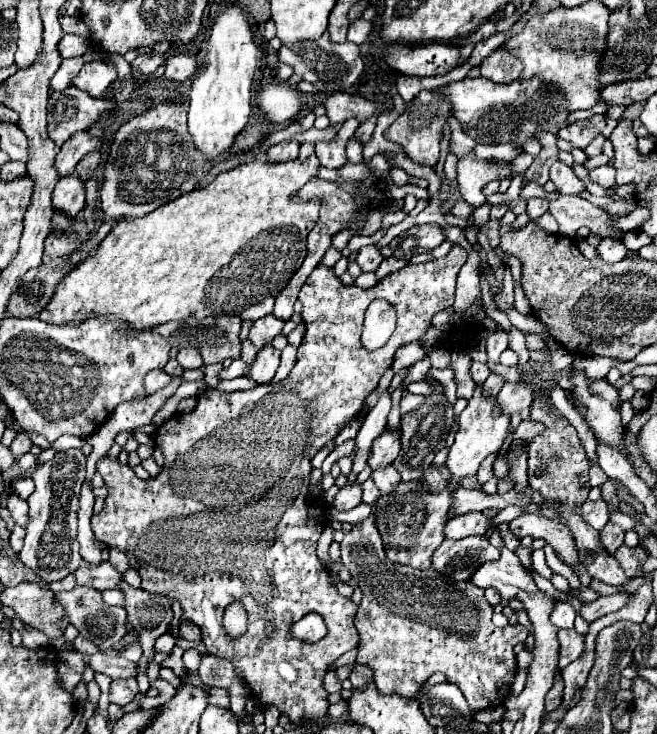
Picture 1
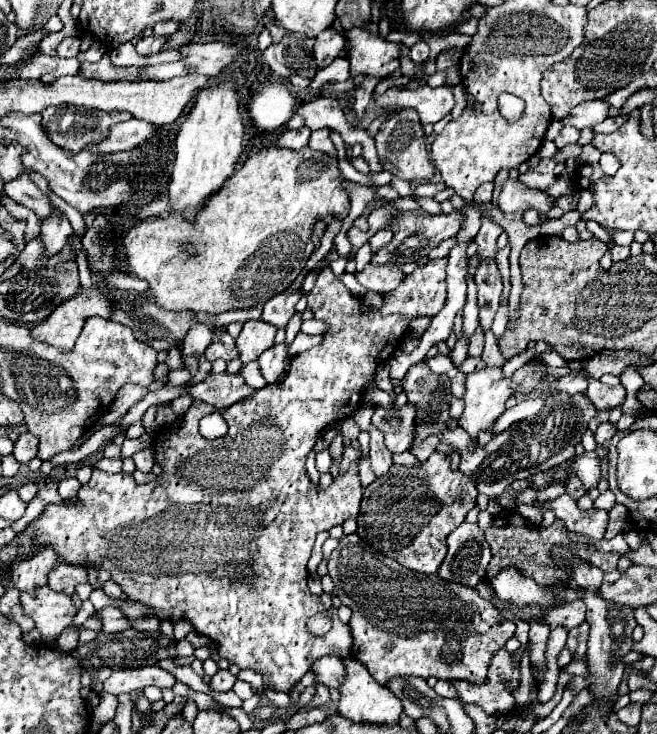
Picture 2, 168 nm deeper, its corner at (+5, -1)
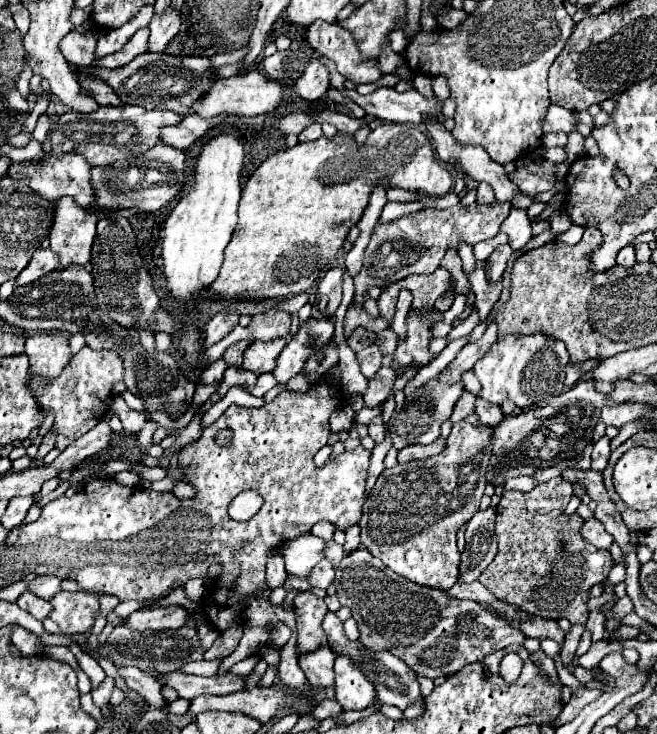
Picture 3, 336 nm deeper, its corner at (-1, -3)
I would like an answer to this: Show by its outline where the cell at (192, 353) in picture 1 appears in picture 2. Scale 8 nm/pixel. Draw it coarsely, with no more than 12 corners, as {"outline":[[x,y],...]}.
{"outline":[[193,324],[185,336],[183,354],[201,356],[211,344],[211,330]]}

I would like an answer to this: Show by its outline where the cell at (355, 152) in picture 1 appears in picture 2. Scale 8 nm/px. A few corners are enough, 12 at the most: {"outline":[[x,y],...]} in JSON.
{"outline":[[329,128],[317,130],[309,138],[309,146],[319,152],[335,154]]}

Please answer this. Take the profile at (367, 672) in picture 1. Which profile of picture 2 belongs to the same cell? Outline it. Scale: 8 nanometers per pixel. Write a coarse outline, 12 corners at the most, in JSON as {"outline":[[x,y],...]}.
{"outline":[[323,656],[311,664],[315,682],[339,688],[343,662]]}

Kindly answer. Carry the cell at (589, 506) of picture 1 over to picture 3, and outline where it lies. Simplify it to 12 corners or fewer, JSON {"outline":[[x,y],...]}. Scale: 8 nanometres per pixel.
{"outline":[[597,518],[583,520],[583,540],[599,550],[613,544]]}

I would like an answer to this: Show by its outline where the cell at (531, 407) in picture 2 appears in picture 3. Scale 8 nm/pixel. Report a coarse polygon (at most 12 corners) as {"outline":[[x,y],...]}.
{"outline":[[477,398],[481,424],[499,426],[507,418],[499,406]]}

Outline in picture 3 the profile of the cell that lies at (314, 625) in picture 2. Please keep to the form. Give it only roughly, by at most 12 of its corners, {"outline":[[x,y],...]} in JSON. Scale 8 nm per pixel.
{"outline":[[328,612],[323,630],[335,654],[351,656],[381,704],[405,710],[421,696],[417,674],[391,652],[347,640]]}

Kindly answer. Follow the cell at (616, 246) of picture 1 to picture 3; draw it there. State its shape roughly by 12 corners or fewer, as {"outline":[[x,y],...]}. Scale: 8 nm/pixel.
{"outline":[[625,246],[617,254],[617,264],[631,268],[635,264],[635,248]]}

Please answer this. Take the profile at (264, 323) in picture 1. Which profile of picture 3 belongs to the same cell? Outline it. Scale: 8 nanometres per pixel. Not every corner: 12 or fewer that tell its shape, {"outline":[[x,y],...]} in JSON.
{"outline":[[287,338],[251,342],[243,368],[271,372]]}

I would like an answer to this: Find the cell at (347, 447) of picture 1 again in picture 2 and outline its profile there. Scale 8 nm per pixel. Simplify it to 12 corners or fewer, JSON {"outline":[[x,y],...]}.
{"outline":[[353,418],[343,420],[339,428],[349,440],[355,440],[361,428]]}

